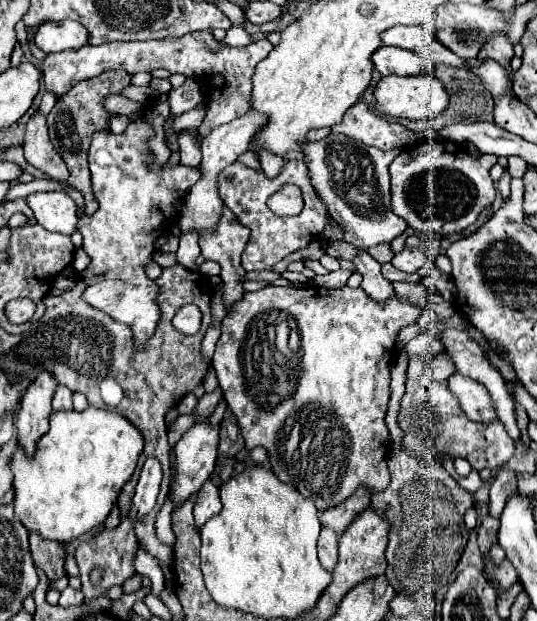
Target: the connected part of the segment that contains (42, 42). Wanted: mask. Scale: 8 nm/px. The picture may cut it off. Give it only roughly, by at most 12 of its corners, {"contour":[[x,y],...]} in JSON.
{"contour":[[73,20],[37,28],[43,52],[77,50],[89,44],[87,28]]}

